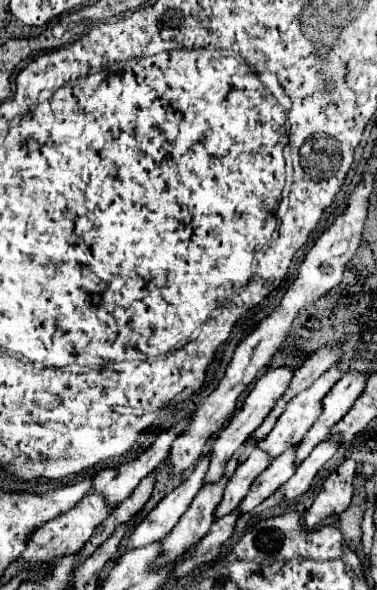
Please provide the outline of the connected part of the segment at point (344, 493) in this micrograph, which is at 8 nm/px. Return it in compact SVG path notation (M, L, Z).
M346 460L342 466L336 468L336 472L332 472L326 478L324 488L318 492L318 496L314 498L314 504L304 514L304 524L308 528L314 528L324 518L344 512L352 500L354 478L356 478L356 462Z

